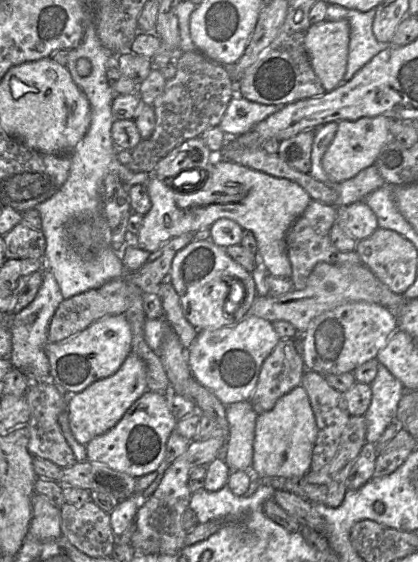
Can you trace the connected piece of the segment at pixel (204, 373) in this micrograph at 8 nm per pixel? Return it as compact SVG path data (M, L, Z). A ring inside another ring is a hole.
M248 315L232 326L199 331L189 349L189 366L194 378L225 406L250 401L262 365L280 339L272 322Z

